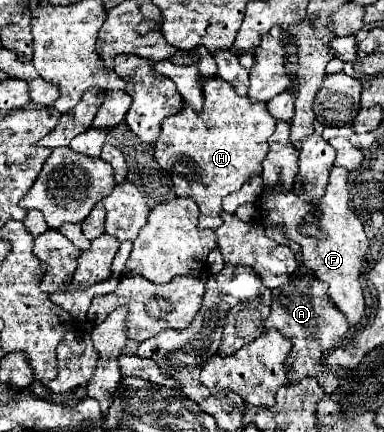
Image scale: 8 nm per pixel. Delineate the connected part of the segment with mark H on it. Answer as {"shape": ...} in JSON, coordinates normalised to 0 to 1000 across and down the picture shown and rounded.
{"shape":[[[565,178],[529,188],[529,225],[534,225],[534,238],[518,262],[497,248],[477,248],[466,262],[424,275],[419,313],[404,326],[404,368],[424,391],[440,396],[456,424],[456,447],[466,456],[503,456],[508,470],[518,475],[518,488],[523,488],[518,525],[565,530],[565,521],[576,521],[570,493],[581,488],[576,484],[581,456],[591,456],[607,442],[622,442],[648,410],[680,396],[680,373],[701,350],[695,322],[716,303],[721,285],[711,280],[711,271],[701,271],[690,238],[654,238],[643,234],[643,225],[622,225],[596,192]]]}

